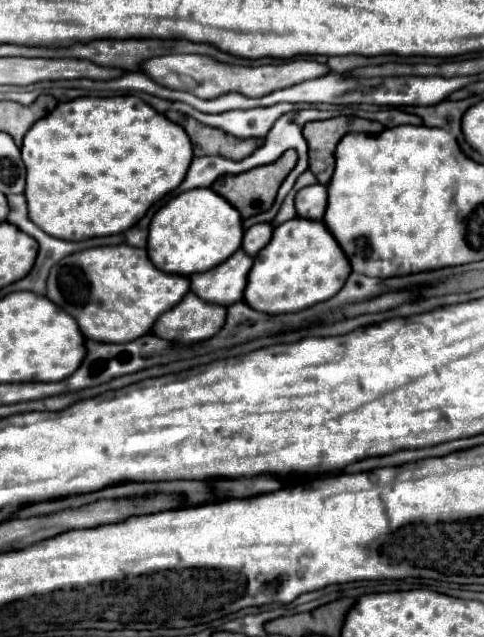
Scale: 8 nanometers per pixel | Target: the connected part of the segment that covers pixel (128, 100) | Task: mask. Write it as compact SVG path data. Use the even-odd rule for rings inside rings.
M137 96L77 98L57 104L51 114L35 122L23 140L27 168L25 198L29 218L47 234L63 240L87 240L127 230L143 218L151 204L175 190L191 164L193 150L185 130L155 112Z

